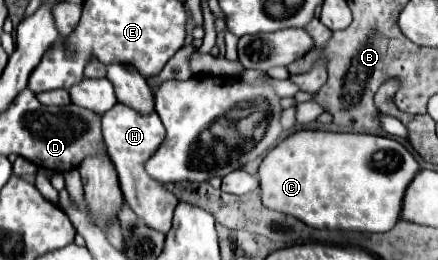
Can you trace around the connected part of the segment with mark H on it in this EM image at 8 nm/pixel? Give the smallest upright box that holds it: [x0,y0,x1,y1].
[103,103,179,233]

